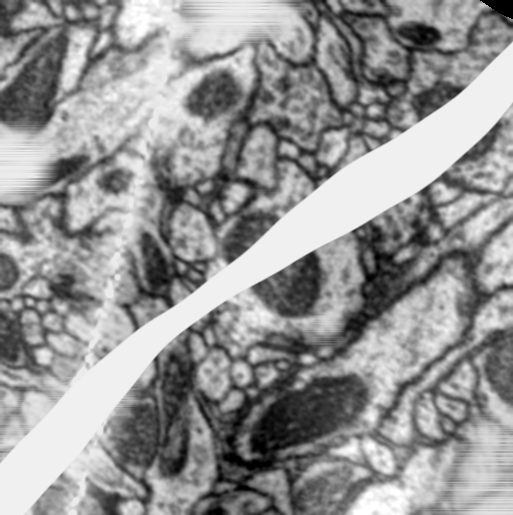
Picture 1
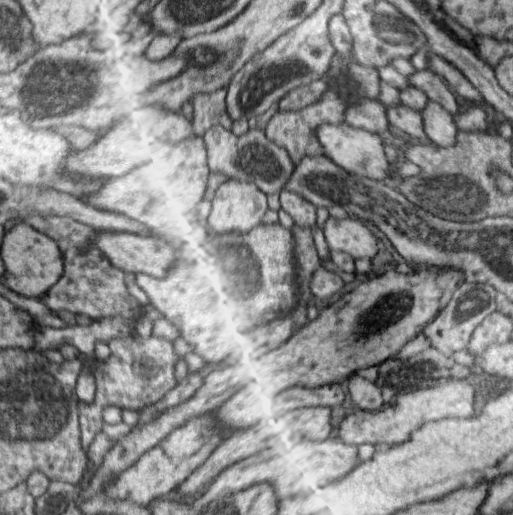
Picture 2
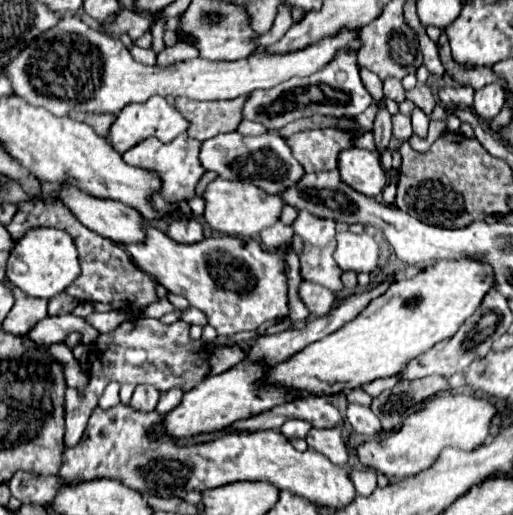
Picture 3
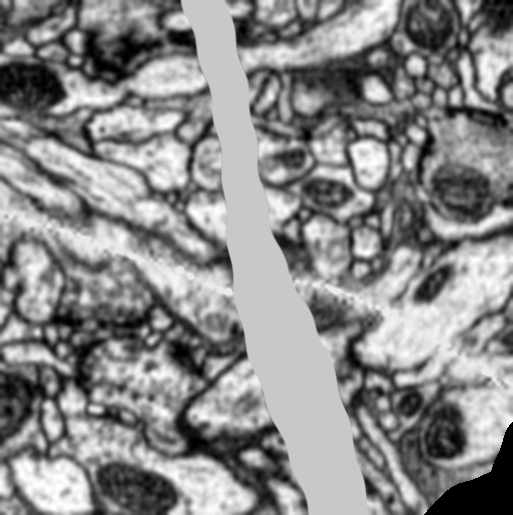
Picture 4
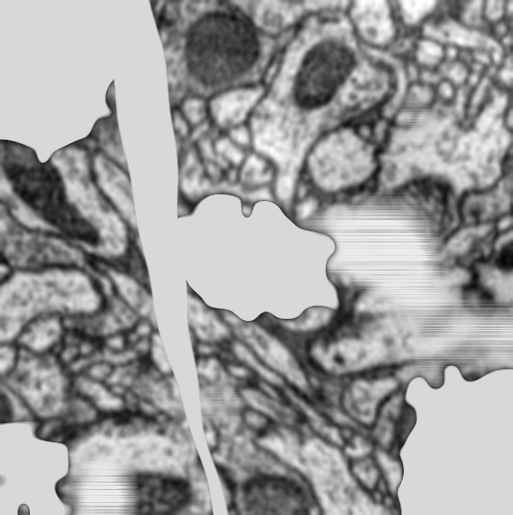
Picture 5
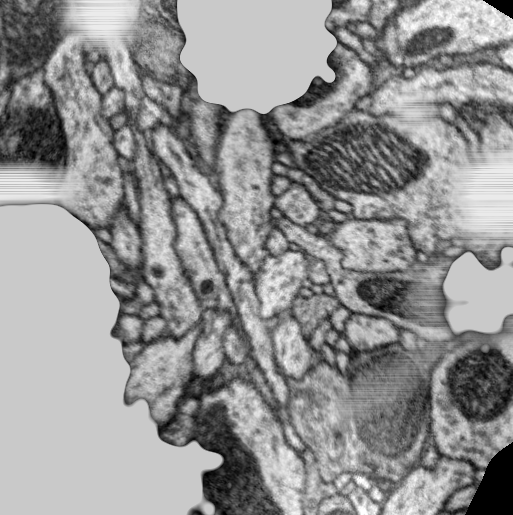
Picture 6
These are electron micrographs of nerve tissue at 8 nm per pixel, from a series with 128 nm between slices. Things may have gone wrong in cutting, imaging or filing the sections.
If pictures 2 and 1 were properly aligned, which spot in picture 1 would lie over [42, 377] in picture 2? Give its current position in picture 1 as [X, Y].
[419, 102]

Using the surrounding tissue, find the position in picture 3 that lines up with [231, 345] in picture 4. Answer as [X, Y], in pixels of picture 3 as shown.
[251, 334]

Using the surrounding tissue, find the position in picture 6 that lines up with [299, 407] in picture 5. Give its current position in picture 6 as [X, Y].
[129, 173]

